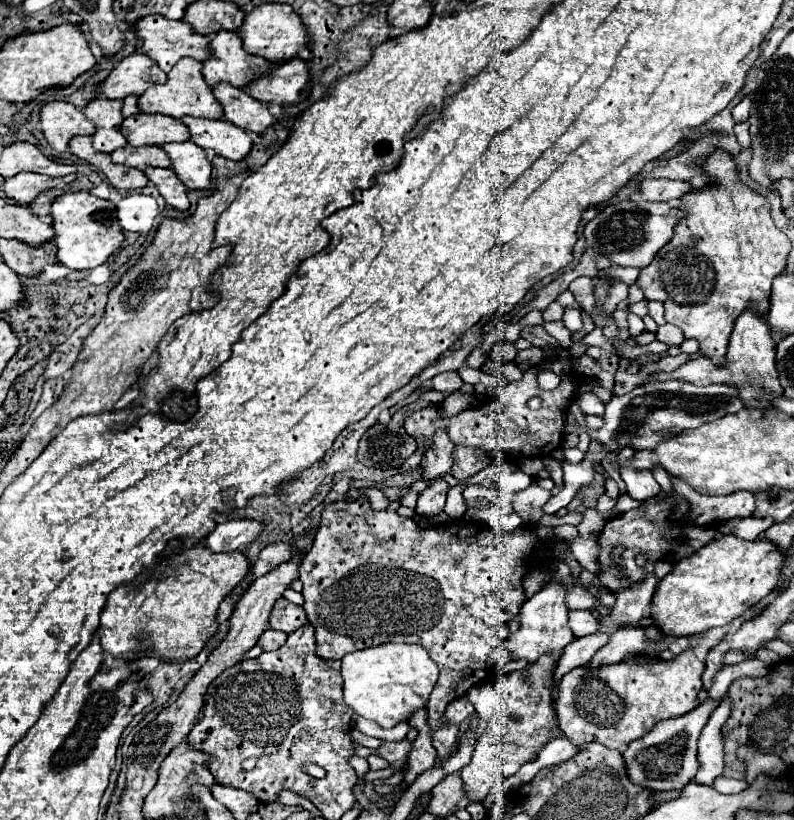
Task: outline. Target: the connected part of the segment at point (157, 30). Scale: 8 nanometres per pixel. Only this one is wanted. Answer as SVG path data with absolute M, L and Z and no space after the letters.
M149 15L149 17L141 17L133 23L133 31L139 37L139 47L145 55L149 55L165 73L181 59L181 57L193 57L197 61L205 61L209 57L207 53L207 43L211 41L211 37L207 35L199 35L191 29L189 23L185 21L169 21L161 15Z

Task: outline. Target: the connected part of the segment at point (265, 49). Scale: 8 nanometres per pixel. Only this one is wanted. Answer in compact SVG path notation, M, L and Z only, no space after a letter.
M261 3L253 7L249 13L245 13L243 25L237 29L237 33L243 37L245 51L259 55L271 63L293 59L297 57L297 51L301 47L309 45L309 37L299 15L289 5L281 5L281 3Z

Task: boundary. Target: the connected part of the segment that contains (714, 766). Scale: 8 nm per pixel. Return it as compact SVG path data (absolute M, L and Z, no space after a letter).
M725 695L717 709L711 713L707 725L701 731L699 737L699 769L693 777L693 783L699 785L711 785L713 779L717 779L723 773L723 741L721 741L721 727L731 715L731 699Z

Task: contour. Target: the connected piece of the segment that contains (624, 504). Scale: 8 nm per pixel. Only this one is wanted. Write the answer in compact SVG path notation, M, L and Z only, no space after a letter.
M627 493L619 495L619 497L617 497L617 501L615 501L615 509L617 509L619 513L625 513L625 511L629 511L629 509L635 509L637 505L639 505L639 501L631 499Z

